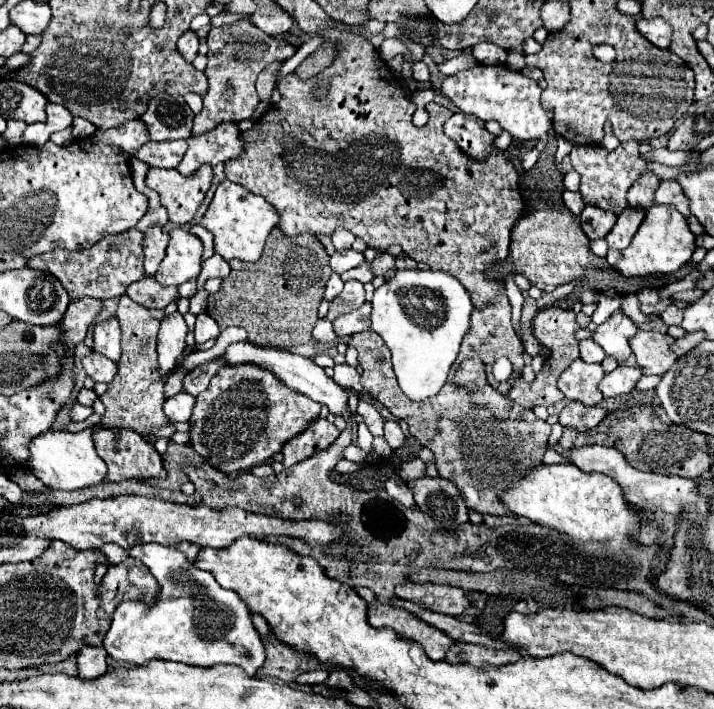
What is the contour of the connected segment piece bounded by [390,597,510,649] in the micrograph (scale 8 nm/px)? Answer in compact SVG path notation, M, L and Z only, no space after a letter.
M394 597L390 601L392 605L396 607L404 607L406 611L414 613L416 617L420 617L422 621L430 623L432 627L438 627L440 631L444 631L446 635L450 635L454 641L462 641L462 643L480 643L484 647L492 647L492 649L502 649L502 647L510 647L508 643L504 643L502 639L492 639L488 635L484 635L476 625L470 625L470 623L462 623L458 621L456 617L448 617L444 613L436 613L436 611L430 611L422 605L416 605L412 601L406 601L406 599L398 599Z

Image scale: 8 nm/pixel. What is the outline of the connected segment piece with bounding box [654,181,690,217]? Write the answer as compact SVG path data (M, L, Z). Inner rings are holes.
M664 181L660 183L656 195L654 195L656 203L660 205L676 205L676 209L684 215L690 217L690 199L684 195L684 189L678 181Z

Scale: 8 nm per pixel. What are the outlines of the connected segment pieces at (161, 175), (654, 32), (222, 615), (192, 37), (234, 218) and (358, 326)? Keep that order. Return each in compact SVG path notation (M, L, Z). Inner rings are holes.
M204 163L192 175L180 175L176 169L152 167L146 185L160 193L162 205L174 223L190 223L212 183L212 165Z
M638 19L636 29L652 45L656 45L660 49L668 49L668 43L670 43L670 37L672 37L672 29L668 27L668 23L664 23L664 19Z
M136 543L128 549L130 557L140 559L156 577L160 585L160 599L148 607L140 601L124 601L118 605L112 625L104 637L104 649L114 661L146 665L152 659L168 659L196 667L214 667L216 663L230 663L244 669L250 677L262 667L266 649L260 633L250 621L250 611L244 601L230 589L218 585L212 573L196 569L176 547L158 543ZM196 597L212 597L216 611L198 607ZM206 613L206 623L202 615Z
M186 31L180 39L178 39L178 51L180 51L180 55L188 61L188 59L196 59L196 55L198 55L198 45L200 45L200 39L198 39L198 35L194 33L194 31Z
M226 179L218 185L208 211L200 219L200 225L214 233L214 249L226 261L234 257L242 261L258 261L264 249L264 241L270 235L270 231L278 225L278 221L280 213L274 205L262 199L262 195L254 195L242 185L236 185Z
M364 303L352 313L340 315L340 319L336 319L332 325L338 337L350 337L354 333L368 331L370 329L370 303Z

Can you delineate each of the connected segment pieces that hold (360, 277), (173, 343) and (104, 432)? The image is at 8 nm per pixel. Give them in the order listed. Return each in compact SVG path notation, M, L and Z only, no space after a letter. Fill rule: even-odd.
M370 261L360 263L360 265L354 267L352 271L346 271L346 273L342 275L342 279L344 279L344 281L348 281L348 279L356 279L356 281L362 281L362 283L370 283L370 281L374 279L374 273L372 273L372 267L370 267Z
M182 313L166 315L164 321L160 321L160 333L158 333L158 367L160 377L168 377L172 369L176 367L176 361L182 357L186 347L186 321Z
M98 429L94 431L94 445L98 455L108 465L108 481L124 481L124 479L148 479L148 477L166 477L162 467L160 453L144 441L136 431L128 429Z

